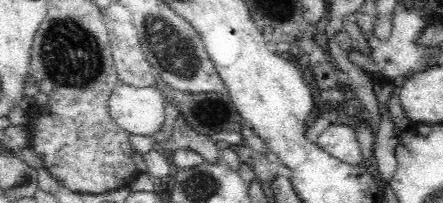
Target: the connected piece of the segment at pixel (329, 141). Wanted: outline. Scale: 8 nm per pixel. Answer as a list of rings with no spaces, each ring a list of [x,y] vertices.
[[[330,124],[318,135],[317,145],[334,159],[350,165],[364,165],[354,128],[346,124]]]

